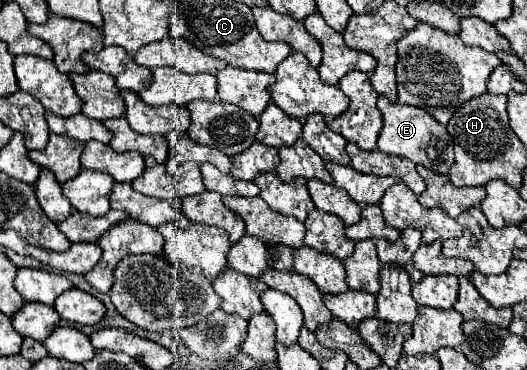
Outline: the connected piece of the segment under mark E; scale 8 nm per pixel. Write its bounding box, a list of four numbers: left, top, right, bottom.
[377,95,453,173]

